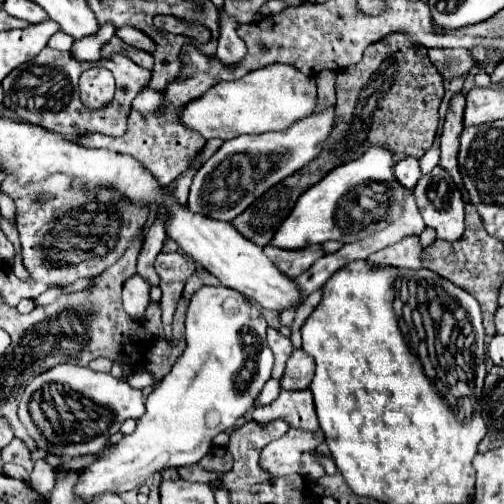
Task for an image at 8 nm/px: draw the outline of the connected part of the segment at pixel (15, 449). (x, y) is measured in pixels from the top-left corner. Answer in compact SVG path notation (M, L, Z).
M14 439L14 441L2 451L2 461L4 461L4 463L22 463L22 465L26 467L26 471L32 471L32 467L34 467L26 443L22 443L20 439Z

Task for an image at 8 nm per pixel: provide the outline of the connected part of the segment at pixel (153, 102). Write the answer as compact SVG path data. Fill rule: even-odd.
M148 87L132 101L132 107L134 109L140 109L142 113L144 111L152 111L152 109L158 109L158 105L164 103L164 93L156 93L156 91L150 91Z

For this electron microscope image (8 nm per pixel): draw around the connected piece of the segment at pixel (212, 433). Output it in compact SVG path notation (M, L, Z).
M222 285L198 289L192 295L186 313L186 343L188 345L172 371L148 395L146 413L136 421L136 431L124 435L120 443L102 449L98 453L98 459L92 465L84 467L72 489L80 501L90 503L102 493L120 495L140 487L154 473L160 473L170 467L178 469L184 465L198 463L212 447L212 439L222 431L230 431L236 421L254 407L260 389L270 379L274 357L266 343L266 319L260 315L258 307L252 301L248 301L242 293Z

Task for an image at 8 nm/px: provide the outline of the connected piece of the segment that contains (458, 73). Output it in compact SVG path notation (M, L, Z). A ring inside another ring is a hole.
M428 49L428 59L436 65L436 69L440 69L444 79L462 77L476 67L466 49Z

